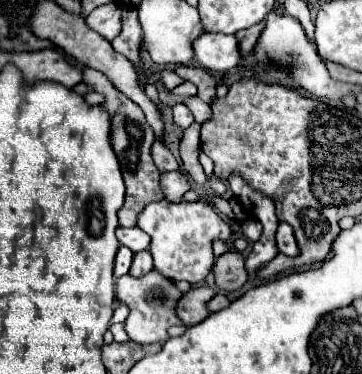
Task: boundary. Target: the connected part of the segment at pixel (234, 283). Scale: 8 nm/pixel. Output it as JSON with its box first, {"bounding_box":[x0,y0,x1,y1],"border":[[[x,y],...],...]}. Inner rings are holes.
{"bounding_box":[212,250,248,292],"border":[[[230,250],[218,256],[212,266],[212,274],[218,290],[226,290],[226,292],[240,290],[248,280],[248,274],[244,268],[244,256],[236,250]]]}

